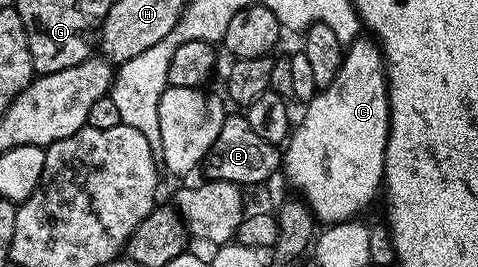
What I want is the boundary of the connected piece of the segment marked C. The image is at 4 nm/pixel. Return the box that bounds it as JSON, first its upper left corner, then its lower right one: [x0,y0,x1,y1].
[281,36,391,224]

